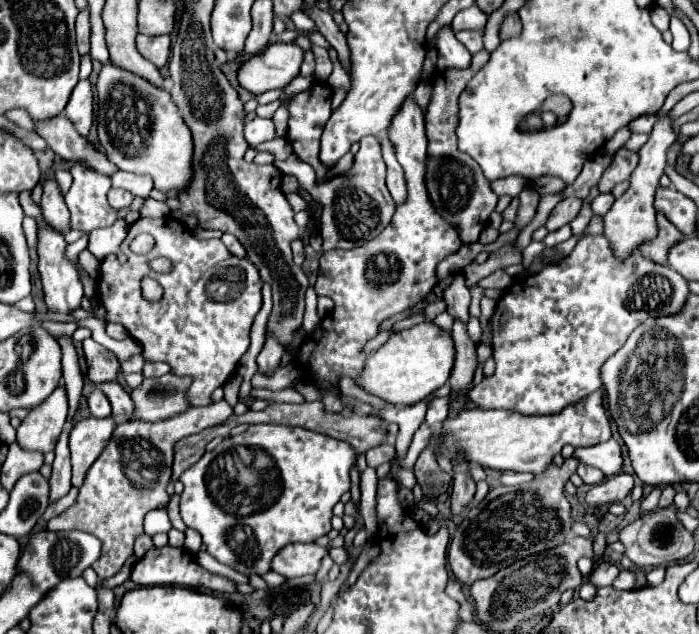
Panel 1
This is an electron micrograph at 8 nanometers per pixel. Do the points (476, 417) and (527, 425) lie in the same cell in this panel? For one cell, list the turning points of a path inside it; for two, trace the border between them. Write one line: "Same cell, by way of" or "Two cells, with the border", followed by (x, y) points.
Same cell, by way of (501, 432)

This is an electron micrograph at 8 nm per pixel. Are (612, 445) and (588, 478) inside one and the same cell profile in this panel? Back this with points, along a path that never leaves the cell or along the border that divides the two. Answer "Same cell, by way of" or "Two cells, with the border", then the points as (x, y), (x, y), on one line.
Two cells, with the border (580, 463), (585, 463), (594, 466), (599, 470), (602, 470), (605, 473), (606, 477)

